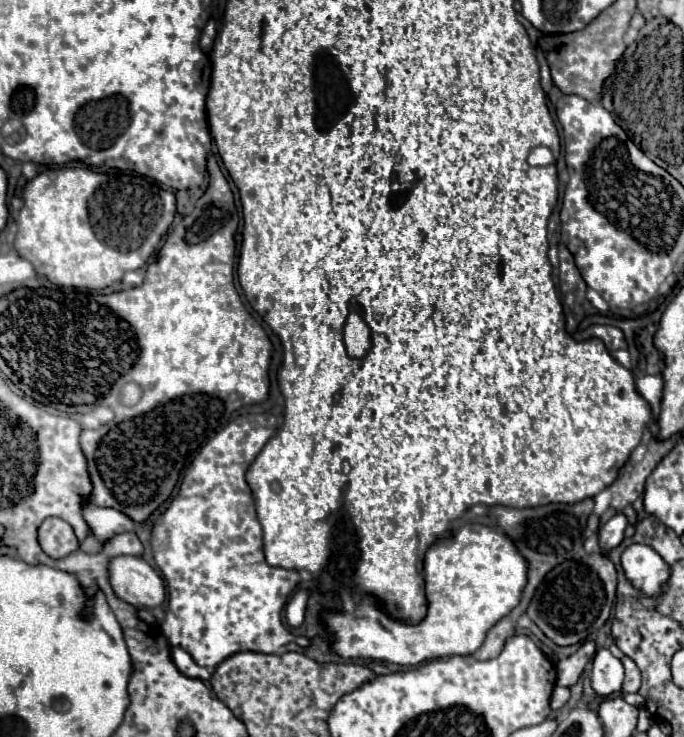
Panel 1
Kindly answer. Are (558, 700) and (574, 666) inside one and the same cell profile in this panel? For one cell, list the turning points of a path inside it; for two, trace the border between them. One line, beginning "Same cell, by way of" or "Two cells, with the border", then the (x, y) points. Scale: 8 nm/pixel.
Two cells, with the border (557, 685), (561, 687), (568, 687), (570, 689)

